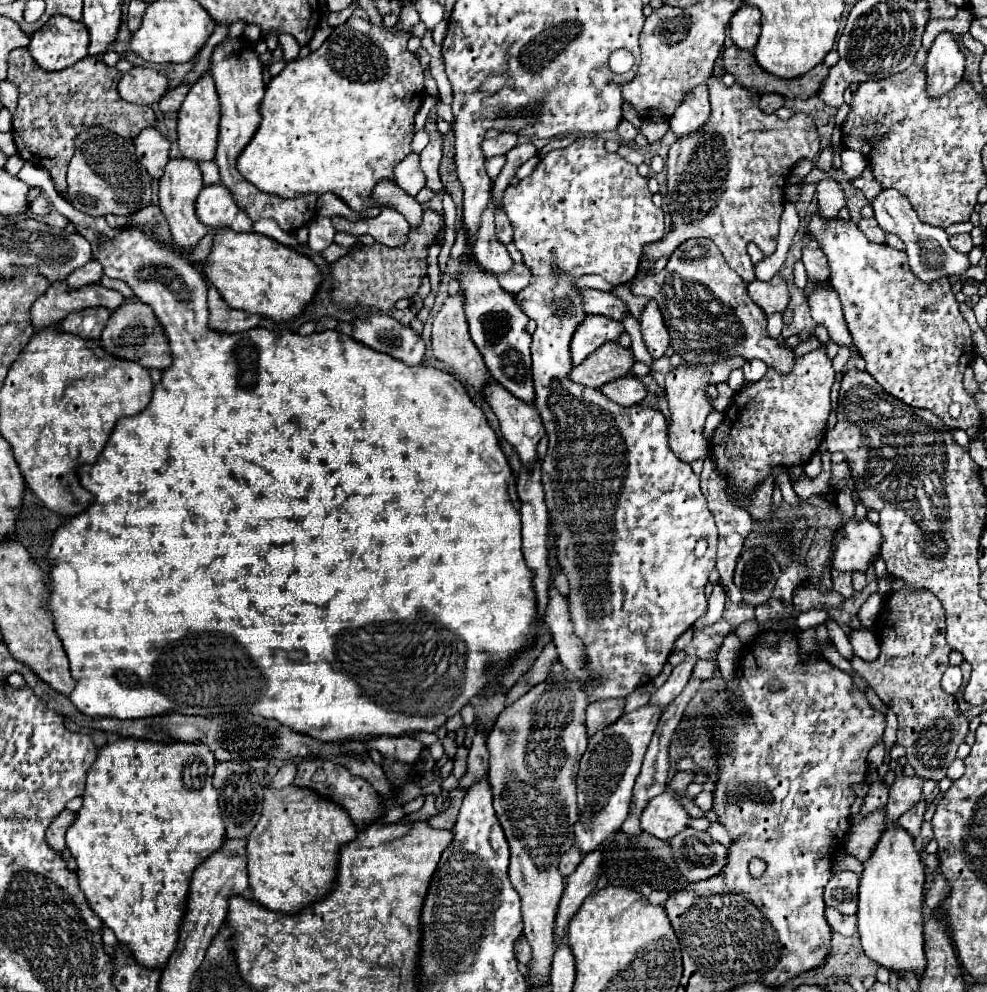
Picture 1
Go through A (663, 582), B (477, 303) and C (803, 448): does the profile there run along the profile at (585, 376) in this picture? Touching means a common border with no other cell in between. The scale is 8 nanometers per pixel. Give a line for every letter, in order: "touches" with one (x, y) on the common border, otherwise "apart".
A: touches (578, 382)
B: apart
C: apart

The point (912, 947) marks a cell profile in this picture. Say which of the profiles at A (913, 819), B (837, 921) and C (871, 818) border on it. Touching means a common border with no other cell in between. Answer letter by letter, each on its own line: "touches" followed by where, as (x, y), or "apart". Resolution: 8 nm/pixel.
A: touches (906, 832)
B: touches (856, 925)
C: touches (876, 845)

